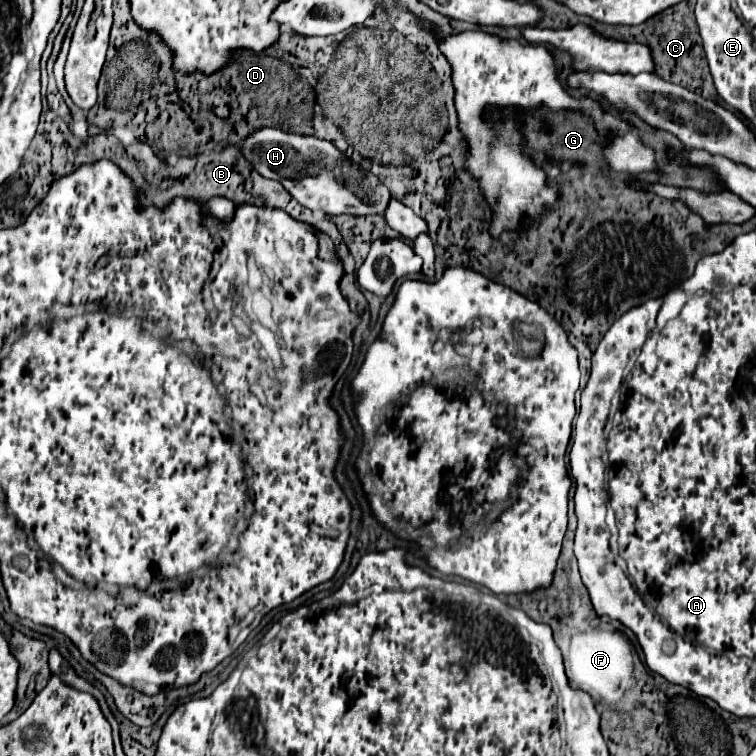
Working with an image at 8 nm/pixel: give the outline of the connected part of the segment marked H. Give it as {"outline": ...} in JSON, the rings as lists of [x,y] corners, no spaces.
{"outline":[[[256,128],[238,144],[244,160],[252,162],[258,174],[280,182],[302,206],[324,214],[384,214],[390,192],[360,164],[346,158],[334,144],[316,136],[284,132],[280,128]]]}

